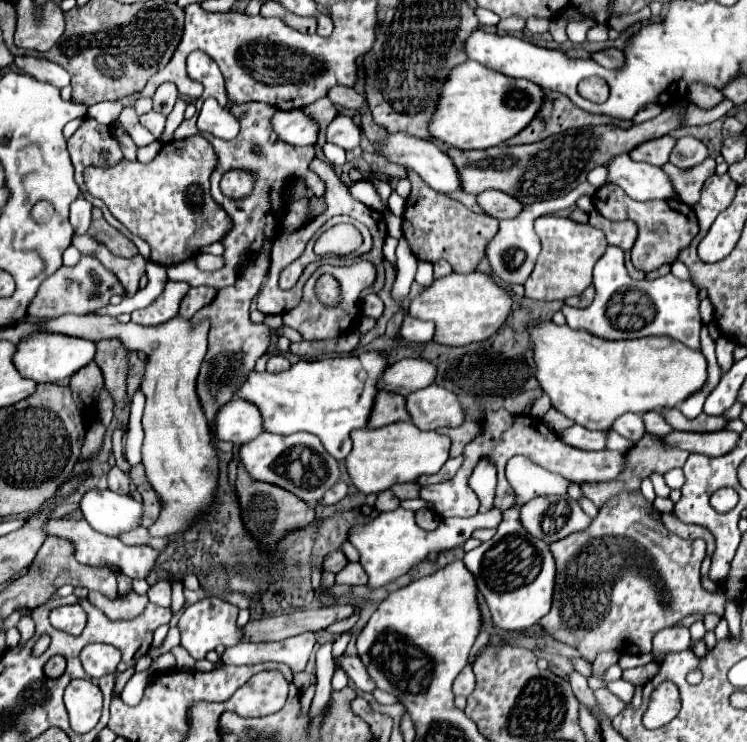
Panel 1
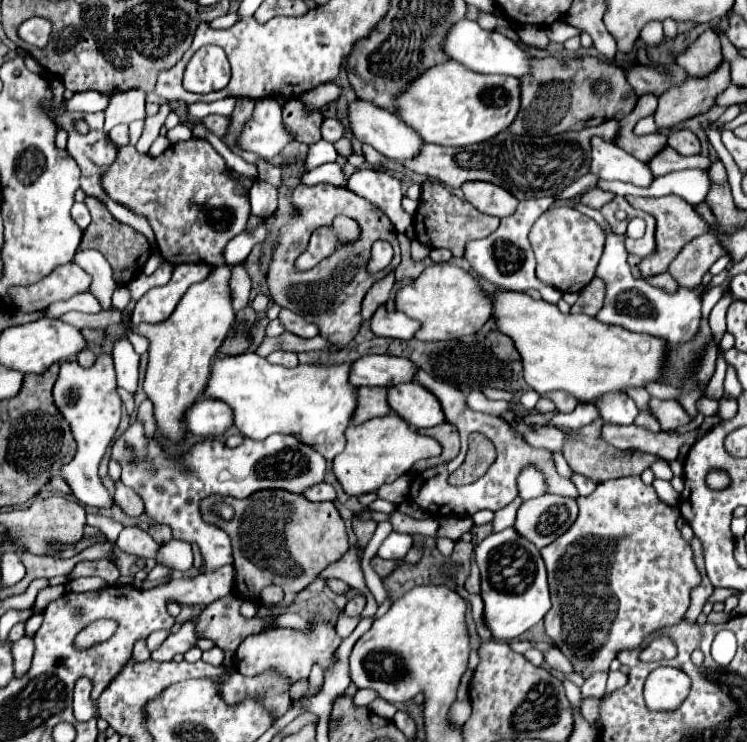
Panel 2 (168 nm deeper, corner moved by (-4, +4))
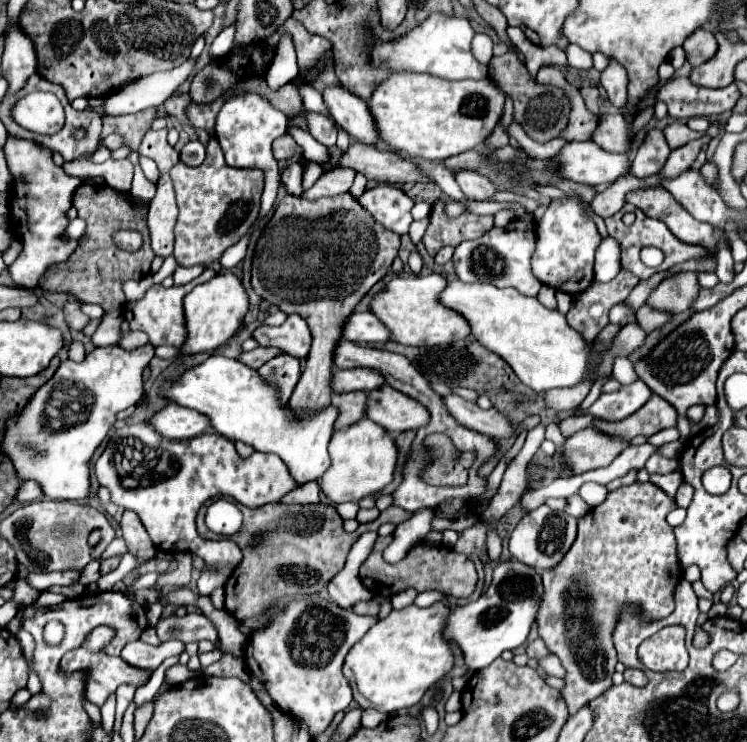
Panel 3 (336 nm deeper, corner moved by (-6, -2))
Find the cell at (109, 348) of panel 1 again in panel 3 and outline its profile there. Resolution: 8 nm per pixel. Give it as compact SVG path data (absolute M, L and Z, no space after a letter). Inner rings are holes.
M68 301L68 305L64 307L64 315L66 315L66 323L70 329L76 329L76 331L82 331L90 319L80 311L80 303L78 301Z

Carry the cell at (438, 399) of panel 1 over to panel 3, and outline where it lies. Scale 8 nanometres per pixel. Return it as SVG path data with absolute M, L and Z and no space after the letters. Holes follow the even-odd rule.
M382 385L380 389L368 393L366 417L382 425L388 433L416 431L426 425L426 419L430 419L430 415L426 415L426 407L414 403L414 399L402 395L400 391L394 391L390 385Z

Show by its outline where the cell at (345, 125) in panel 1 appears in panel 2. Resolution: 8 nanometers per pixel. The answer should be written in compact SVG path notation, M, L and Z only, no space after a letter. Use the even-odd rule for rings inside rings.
M326 118L322 121L322 139L336 143L338 139L342 139L342 135L344 135L344 127L336 121L336 118Z

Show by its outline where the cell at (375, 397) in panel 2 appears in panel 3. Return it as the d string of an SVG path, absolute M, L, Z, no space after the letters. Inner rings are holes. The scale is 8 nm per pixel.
M364 391L334 393L332 405L336 405L340 409L336 429L346 429L366 417L366 393Z

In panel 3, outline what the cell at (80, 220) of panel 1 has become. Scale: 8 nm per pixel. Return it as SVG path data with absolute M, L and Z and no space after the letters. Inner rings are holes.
M76 217L74 221L70 221L70 225L68 225L68 229L66 229L66 237L70 237L70 239L80 239L80 237L84 235L84 231L86 231L86 223L84 223L80 217Z

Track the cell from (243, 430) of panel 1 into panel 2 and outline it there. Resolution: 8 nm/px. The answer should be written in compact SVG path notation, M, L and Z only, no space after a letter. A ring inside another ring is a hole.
M200 397L184 413L184 427L200 437L220 437L232 427L232 409L228 409L224 401L208 401L206 397Z

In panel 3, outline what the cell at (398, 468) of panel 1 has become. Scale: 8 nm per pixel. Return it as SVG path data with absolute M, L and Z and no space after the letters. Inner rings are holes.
M362 419L360 423L350 425L346 431L336 431L330 441L330 469L322 475L322 491L334 503L360 501L368 495L380 493L394 477L394 467L398 461L398 447L394 437L388 435L384 427L378 423L370 423L370 419Z

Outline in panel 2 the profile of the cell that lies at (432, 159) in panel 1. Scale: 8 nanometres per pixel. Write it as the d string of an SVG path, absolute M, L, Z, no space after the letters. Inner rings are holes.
M356 99L354 103L348 105L348 123L350 123L350 129L352 129L354 137L360 143L372 145L376 151L380 151L388 159L402 161L402 159L414 157L420 151L420 145L424 145L424 141L420 141L416 131L408 129L394 113L390 113L388 109L382 109L374 103L362 101L362 99Z

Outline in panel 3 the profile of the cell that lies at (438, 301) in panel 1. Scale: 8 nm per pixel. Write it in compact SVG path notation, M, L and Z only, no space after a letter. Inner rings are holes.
M440 273L430 275L418 275L418 277L392 277L392 281L386 285L384 291L380 291L370 311L392 331L392 339L402 345L448 345L458 339L466 339L470 335L470 323L462 319L454 309L448 309L446 305L438 303L438 295L446 287L446 279Z

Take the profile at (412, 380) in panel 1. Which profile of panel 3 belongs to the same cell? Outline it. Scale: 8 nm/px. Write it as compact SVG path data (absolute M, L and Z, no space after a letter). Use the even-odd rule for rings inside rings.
M336 369L332 379L332 391L336 393L348 393L348 391L368 393L382 385L386 385L386 379L382 379L382 373L374 369L346 369L346 371Z

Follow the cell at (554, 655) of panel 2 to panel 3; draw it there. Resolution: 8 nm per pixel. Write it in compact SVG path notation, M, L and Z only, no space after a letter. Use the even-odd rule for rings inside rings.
M534 639L534 641L528 645L526 653L528 653L528 657L532 657L532 659L536 659L536 661L544 659L546 655L550 655L550 651L548 651L548 647L544 645L542 639Z

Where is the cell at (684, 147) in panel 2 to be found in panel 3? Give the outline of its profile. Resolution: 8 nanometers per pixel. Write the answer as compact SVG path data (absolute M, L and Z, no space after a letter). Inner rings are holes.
M670 123L666 129L664 129L664 137L666 137L666 143L672 147L672 149L678 149L682 145L686 145L688 141L692 139L698 139L702 133L696 133L692 129L688 129L686 123Z

